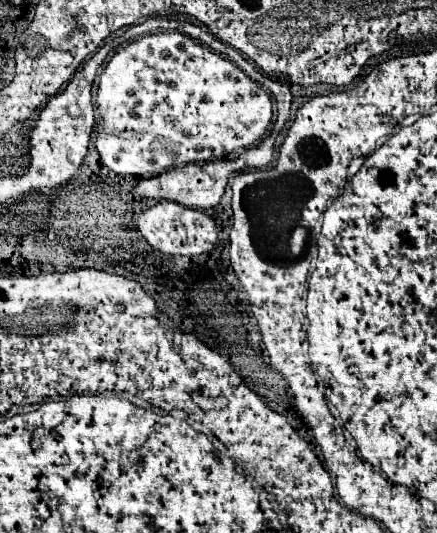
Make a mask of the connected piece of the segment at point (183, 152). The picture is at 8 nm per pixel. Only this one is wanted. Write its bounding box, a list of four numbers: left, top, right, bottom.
[96,32,270,178]

